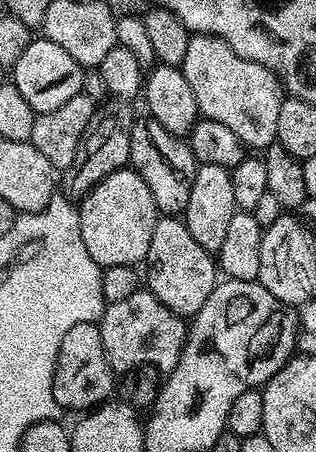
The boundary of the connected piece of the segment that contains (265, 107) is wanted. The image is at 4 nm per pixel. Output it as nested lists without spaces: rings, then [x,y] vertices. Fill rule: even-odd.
[[[198,33],[190,36],[180,69],[187,83],[191,83],[191,91],[195,91],[195,103],[202,118],[231,127],[249,147],[265,147],[276,138],[283,86],[267,67],[235,55],[221,37]]]

